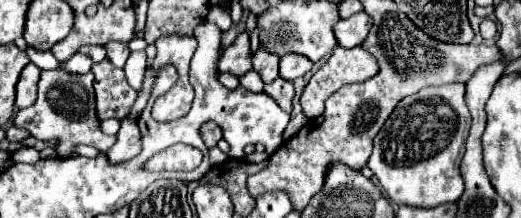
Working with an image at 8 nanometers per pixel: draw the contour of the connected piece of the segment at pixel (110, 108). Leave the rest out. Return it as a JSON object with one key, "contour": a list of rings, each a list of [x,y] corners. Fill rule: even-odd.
{"contour":[[[109,59],[93,63],[95,75],[95,111],[97,119],[123,119],[131,113],[137,91],[127,83],[123,69],[117,69]]]}

